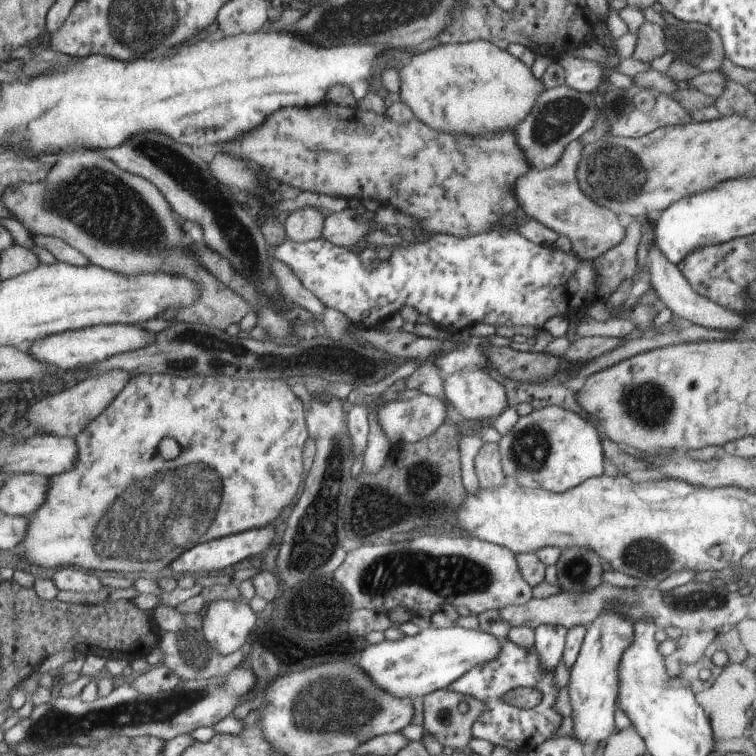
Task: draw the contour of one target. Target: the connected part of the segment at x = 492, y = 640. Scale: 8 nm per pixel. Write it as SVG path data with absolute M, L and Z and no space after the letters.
M455 625L451 628L428 627L415 636L406 636L395 642L384 639L378 644L367 644L355 664L384 692L413 700L447 688L476 665L495 663L503 652L503 641L479 628L465 630Z

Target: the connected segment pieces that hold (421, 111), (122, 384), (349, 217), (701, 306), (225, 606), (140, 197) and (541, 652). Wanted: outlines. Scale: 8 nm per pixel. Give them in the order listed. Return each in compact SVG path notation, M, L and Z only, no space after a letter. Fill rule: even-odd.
M446 40L441 46L411 56L405 66L398 70L398 75L399 92L395 98L409 106L415 119L427 122L427 126L431 126L433 130L463 132L477 138L501 134L505 129L514 130L529 116L539 94L543 92L540 80L531 76L527 66L523 66L517 58L503 52L494 43L484 40L472 40L468 43Z
M111 370L87 377L69 389L55 395L47 395L33 404L27 409L26 420L35 428L37 434L77 438L95 418L101 416L113 404L132 378L131 372L125 370Z
M345 208L339 212L328 213L323 222L321 238L335 246L353 248L355 246L366 248L369 252L372 249L362 243L363 237L371 230L369 219L363 215L356 214L351 208Z
M653 238L651 241L652 243L647 252L649 267L646 269L649 286L651 286L660 304L672 314L675 314L677 318L688 320L693 325L701 326L709 331L719 330L722 332L735 332L750 319L741 313L732 312L730 309L718 306L707 298L696 294L680 274L677 266L662 256L662 253L654 246Z
M217 600L209 604L201 632L209 647L229 655L245 648L257 620L247 601Z
M84 150L64 154L53 164L45 180L19 182L19 186L7 190L3 200L7 210L11 210L12 218L17 218L31 236L43 234L43 236L60 238L81 252L92 264L127 276L167 272L185 278L195 278L195 282L199 282L201 286L199 302L195 302L195 306L191 308L169 310L163 319L173 318L179 323L202 324L204 327L225 330L231 324L239 325L252 310L243 296L227 288L215 274L211 274L201 262L197 262L197 256L191 250L193 242L181 228L182 224L179 224L179 220L175 218L173 207L163 191L146 178L123 170L111 158L101 156L99 151Z
M540 625L534 629L532 648L536 651L538 666L553 673L565 649L566 629L560 625Z

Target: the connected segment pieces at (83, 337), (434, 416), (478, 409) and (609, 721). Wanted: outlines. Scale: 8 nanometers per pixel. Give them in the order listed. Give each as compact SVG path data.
M111 324L107 326L92 326L83 330L75 330L75 332L65 332L54 334L49 338L31 342L26 348L27 352L47 364L47 366L57 366L62 372L71 370L75 366L83 366L105 362L117 354L125 354L126 352L135 352L141 348L147 348L151 342L155 342L157 332L139 328L137 325Z
M421 393L407 400L391 399L376 411L376 422L389 444L411 444L433 434L445 421L445 402Z
M483 369L459 370L443 379L443 396L460 418L491 422L503 413L503 386Z
M612 613L601 614L585 628L575 663L569 668L569 704L571 705L571 720L573 721L574 740L581 744L592 743L596 747L606 741L615 730L614 709L616 706L617 691L619 690L618 666L623 652L629 648L634 638L634 624L625 615L613 615Z

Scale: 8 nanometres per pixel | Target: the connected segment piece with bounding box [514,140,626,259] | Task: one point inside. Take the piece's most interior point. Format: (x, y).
(551, 196)

